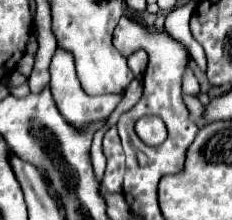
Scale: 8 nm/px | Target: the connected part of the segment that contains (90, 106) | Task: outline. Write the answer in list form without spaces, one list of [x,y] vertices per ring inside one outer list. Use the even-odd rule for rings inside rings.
[[[63,49],[55,51],[49,65],[49,73],[51,73],[51,93],[57,103],[57,109],[75,127],[109,117],[119,103],[119,93],[89,97],[81,89],[81,83],[77,81],[73,57],[69,57],[69,53],[65,53]]]

